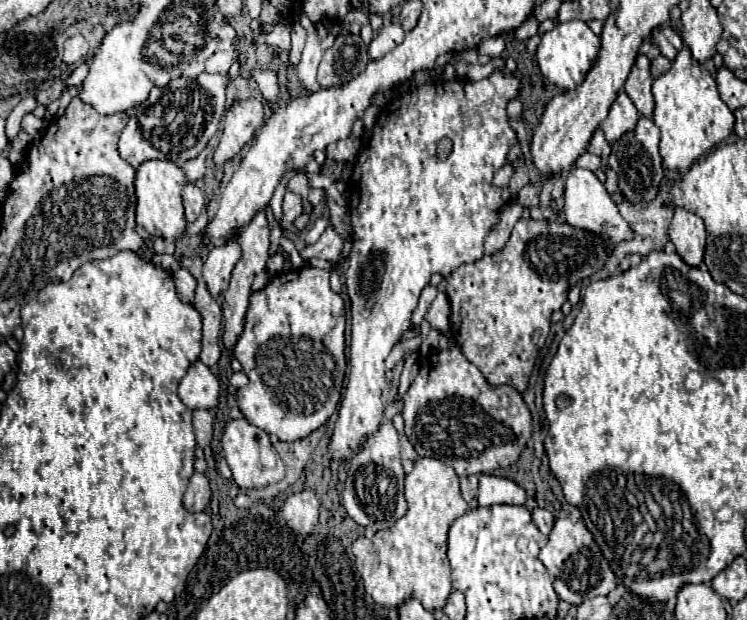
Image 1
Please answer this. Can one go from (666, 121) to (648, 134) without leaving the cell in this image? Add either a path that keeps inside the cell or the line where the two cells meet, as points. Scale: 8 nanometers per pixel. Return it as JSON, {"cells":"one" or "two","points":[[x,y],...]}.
{"cells":"two","points":[[652,117],[656,126],[660,129],[659,151],[662,155],[662,166],[667,173]]}

